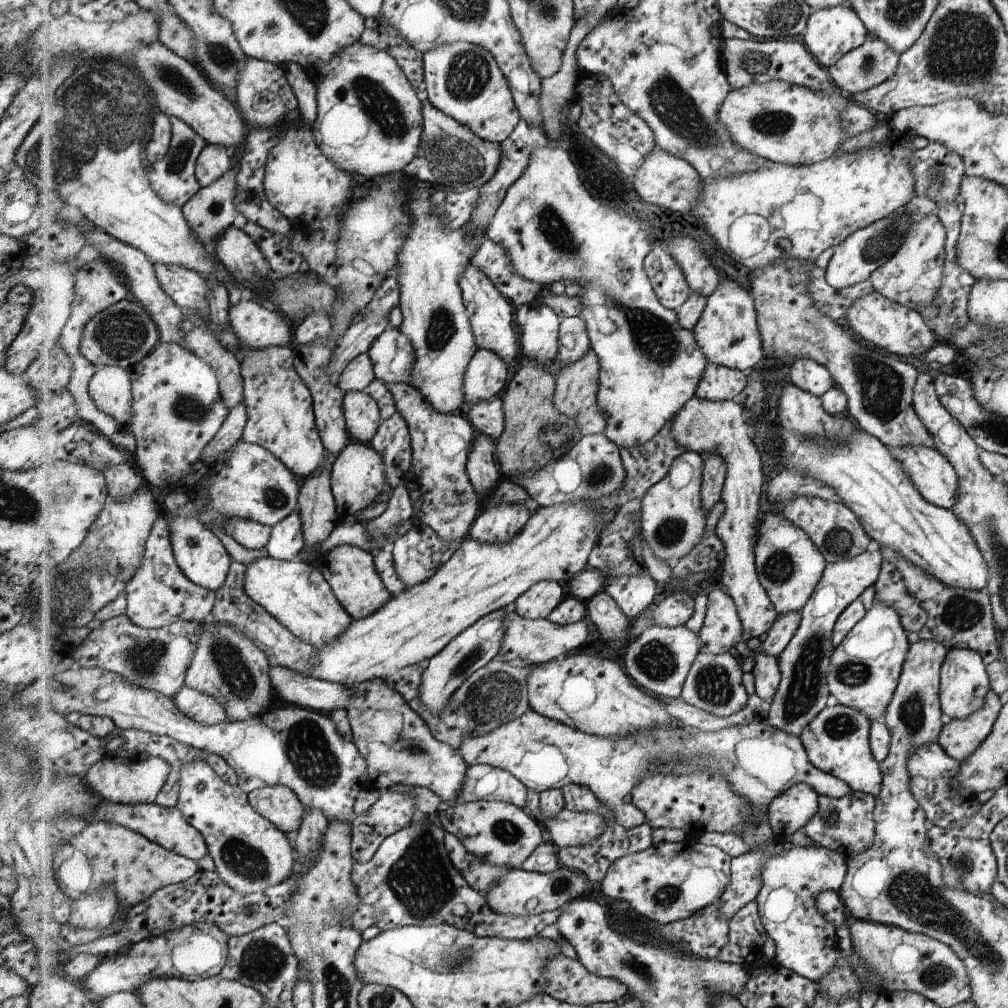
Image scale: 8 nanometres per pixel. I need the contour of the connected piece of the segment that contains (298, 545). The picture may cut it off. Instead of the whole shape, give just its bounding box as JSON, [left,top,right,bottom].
[266,512,305,561]

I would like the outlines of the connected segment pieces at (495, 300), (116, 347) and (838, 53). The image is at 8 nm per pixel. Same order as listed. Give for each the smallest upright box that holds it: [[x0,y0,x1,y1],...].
[[460,264,521,363],[82,300,159,370],[803,5,869,68]]

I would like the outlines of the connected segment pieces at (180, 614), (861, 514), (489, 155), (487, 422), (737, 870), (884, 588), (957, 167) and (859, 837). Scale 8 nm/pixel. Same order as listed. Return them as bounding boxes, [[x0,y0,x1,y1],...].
[[125,514,216,629],[778,427,988,591],[403,95,504,192],[465,396,506,443],[720,851,771,922],[875,561,926,633],[910,143,964,201],[806,791,876,864]]

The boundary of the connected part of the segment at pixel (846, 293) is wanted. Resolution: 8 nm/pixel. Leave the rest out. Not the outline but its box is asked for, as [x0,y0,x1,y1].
[808,261,874,319]

